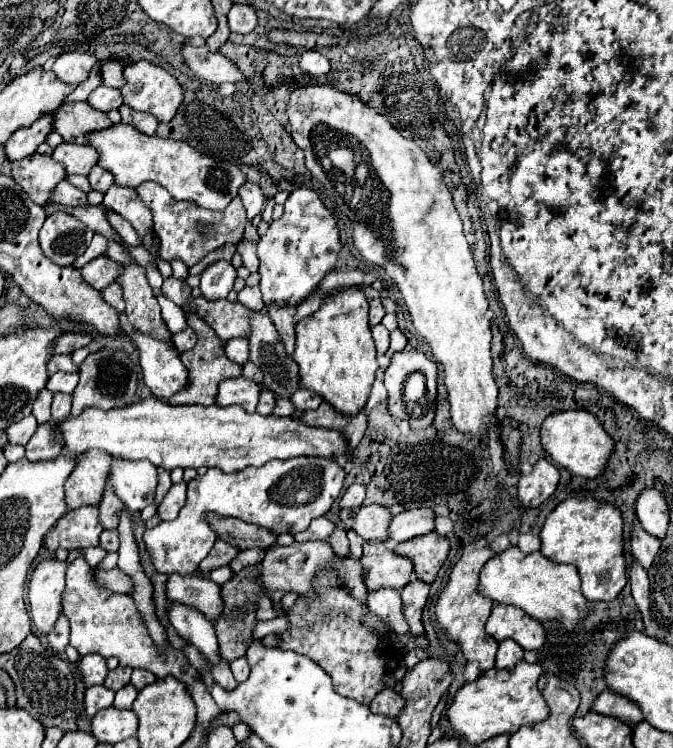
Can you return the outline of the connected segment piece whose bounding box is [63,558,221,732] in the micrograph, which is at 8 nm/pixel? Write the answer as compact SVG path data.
M77 558L67 566L65 574L65 592L63 592L63 612L71 624L71 646L81 654L101 654L104 658L119 658L121 666L129 668L143 668L153 672L157 678L175 676L177 680L189 684L189 692L193 696L193 702L197 706L197 722L205 732L209 732L209 722L221 714L215 700L207 692L205 684L199 680L199 672L189 666L187 658L181 650L171 650L169 654L159 654L159 650L153 646L145 622L141 620L141 612L137 612L137 606L131 596L115 594L103 588L97 578L95 570L85 562L85 558Z

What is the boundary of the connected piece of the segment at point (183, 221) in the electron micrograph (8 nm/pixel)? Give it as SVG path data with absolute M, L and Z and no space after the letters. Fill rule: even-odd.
M145 182L136 188L139 198L153 214L153 234L159 240L159 256L165 262L181 260L187 266L193 266L199 262L205 254L211 250L217 250L225 244L237 244L243 238L245 230L245 208L239 196L231 200L231 204L225 210L213 212L205 208L197 208L191 202L177 202L169 196L169 192L156 182Z

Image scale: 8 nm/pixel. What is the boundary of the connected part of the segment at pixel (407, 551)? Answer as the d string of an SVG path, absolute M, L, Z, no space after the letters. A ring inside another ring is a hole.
M429 532L425 536L397 544L395 554L409 558L415 566L417 578L425 584L431 584L449 554L449 542L437 532Z

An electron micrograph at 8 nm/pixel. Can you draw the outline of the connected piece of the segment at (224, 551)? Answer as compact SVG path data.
M217 540L215 546L211 548L211 552L205 556L205 560L201 560L201 564L199 564L197 570L199 570L201 574L209 574L213 568L227 566L227 564L235 558L237 552L239 552L237 548L229 546L229 544L223 542L223 540Z

